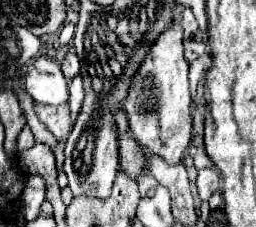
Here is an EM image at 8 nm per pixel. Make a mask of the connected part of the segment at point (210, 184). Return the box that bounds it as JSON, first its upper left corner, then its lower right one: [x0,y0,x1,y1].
[197,168,219,200]

